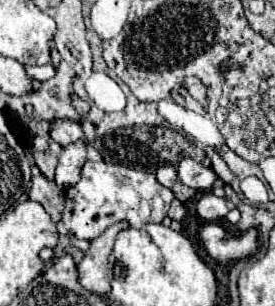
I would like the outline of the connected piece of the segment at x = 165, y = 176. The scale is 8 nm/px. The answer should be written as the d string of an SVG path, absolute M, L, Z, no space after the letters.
M163 166L157 170L157 180L163 186L173 186L177 182L177 168L175 166Z

